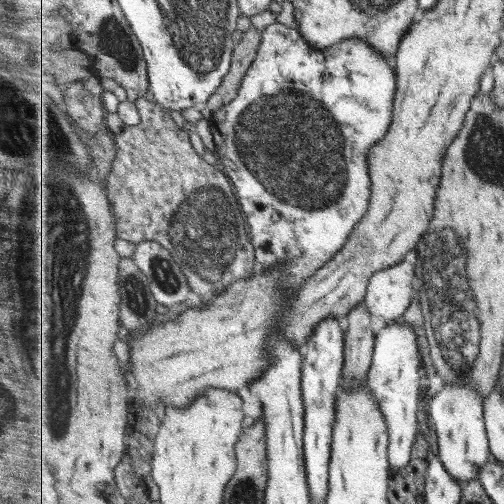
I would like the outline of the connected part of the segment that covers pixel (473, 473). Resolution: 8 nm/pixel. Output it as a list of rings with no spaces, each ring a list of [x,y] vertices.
[[[444,382],[443,389],[432,397],[429,415],[436,433],[438,447],[436,454],[449,470],[449,474],[459,479],[462,484],[479,479],[481,470],[492,456],[481,392],[465,382],[457,382],[457,384]]]

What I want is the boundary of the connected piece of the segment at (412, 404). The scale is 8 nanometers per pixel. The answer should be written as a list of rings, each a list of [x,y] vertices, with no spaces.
[[[387,323],[376,334],[372,368],[368,375],[371,394],[375,394],[383,416],[390,427],[390,462],[393,474],[410,465],[418,434],[423,427],[419,410],[419,386],[421,386],[421,360],[417,336],[411,324]]]

